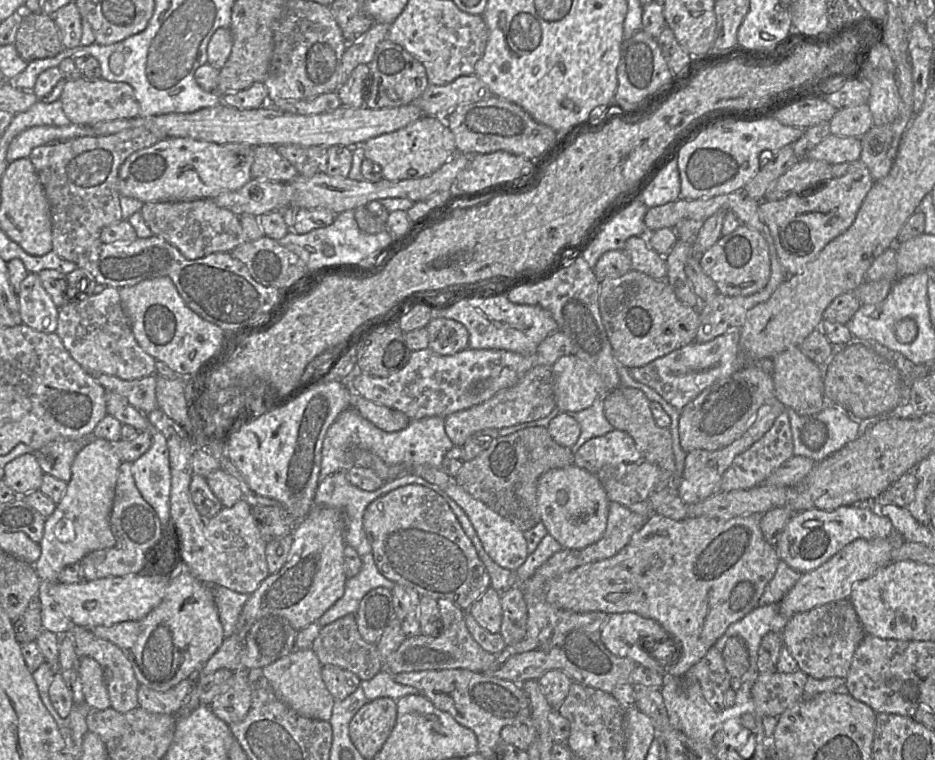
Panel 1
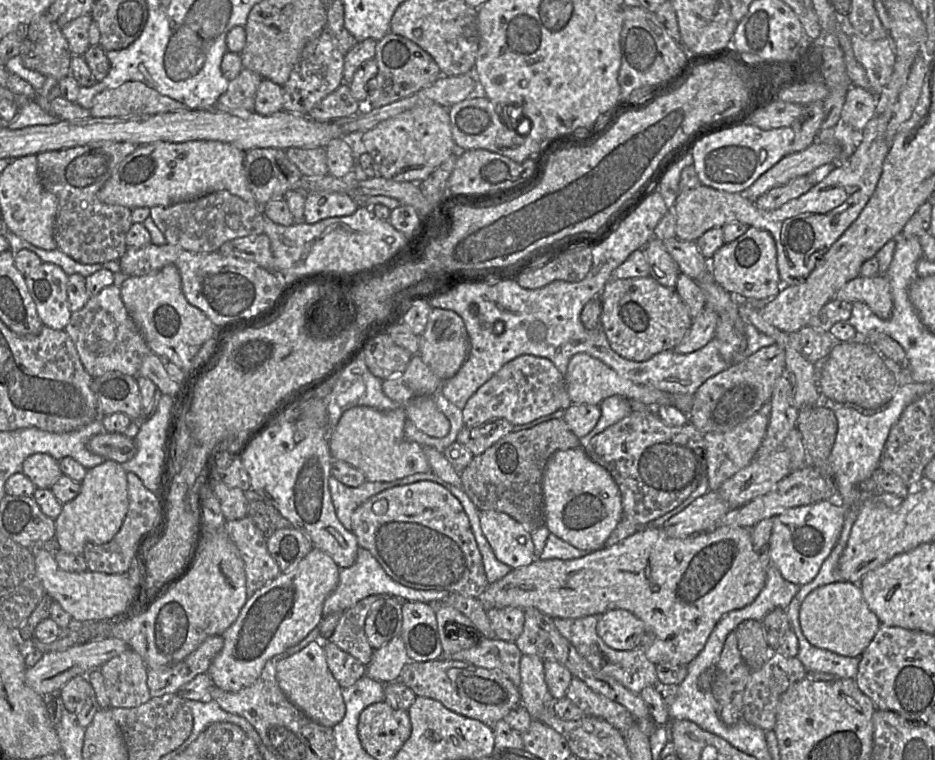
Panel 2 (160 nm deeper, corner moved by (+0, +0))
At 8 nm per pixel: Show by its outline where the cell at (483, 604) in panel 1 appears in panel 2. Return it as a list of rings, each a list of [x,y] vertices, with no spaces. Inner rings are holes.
[[[492,608],[487,617],[495,638],[505,642],[515,642],[524,627],[524,611],[520,608]]]

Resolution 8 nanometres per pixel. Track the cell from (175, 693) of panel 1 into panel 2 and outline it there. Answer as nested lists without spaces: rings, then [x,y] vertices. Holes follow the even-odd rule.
[[[221,635],[207,637],[192,653],[173,666],[149,668],[147,685],[153,697],[176,694],[198,674],[207,673],[224,646]]]

